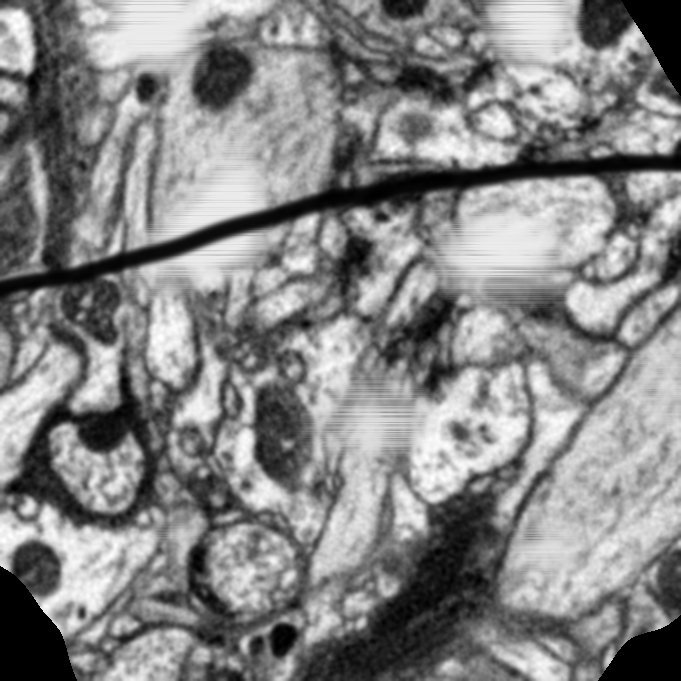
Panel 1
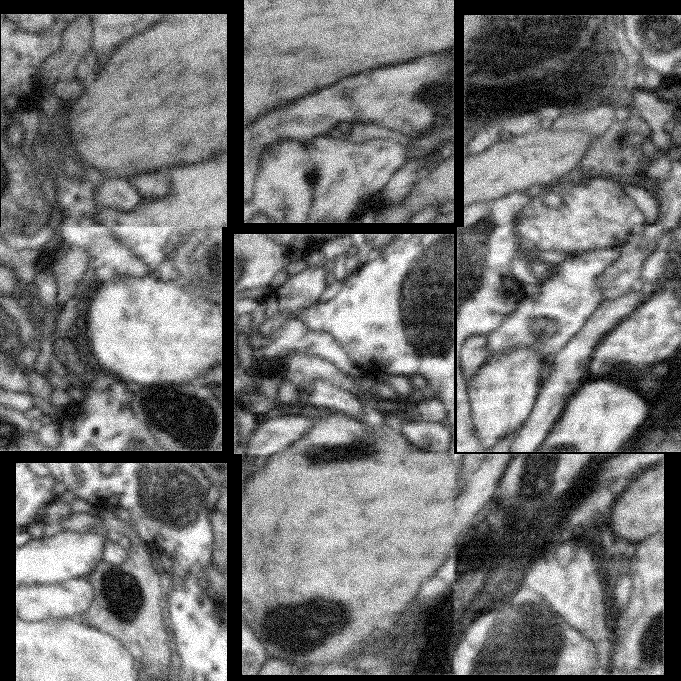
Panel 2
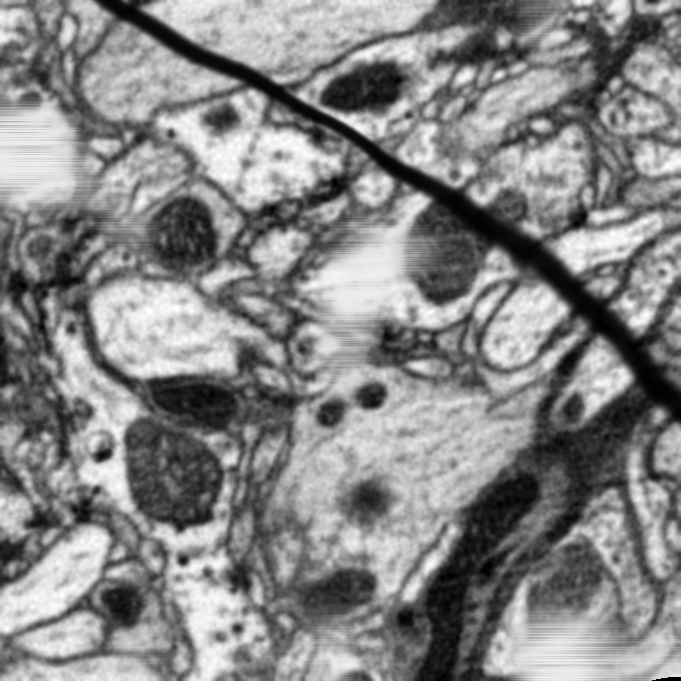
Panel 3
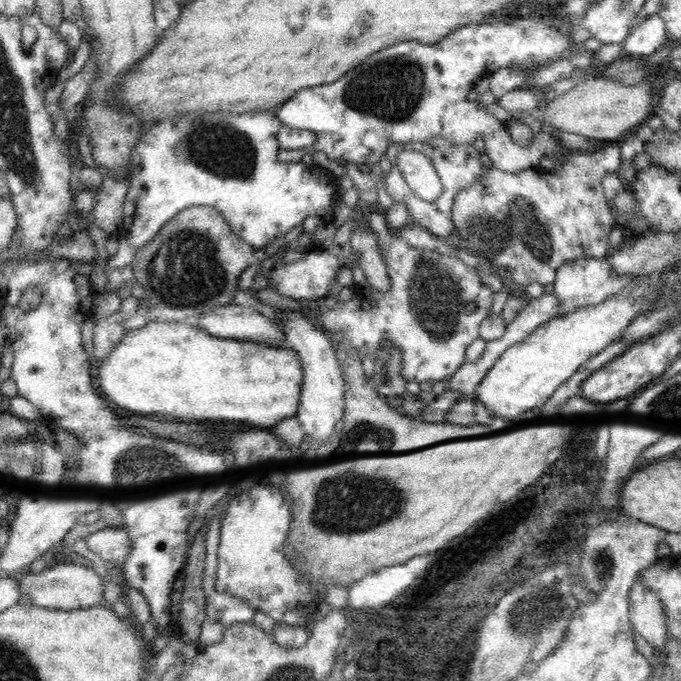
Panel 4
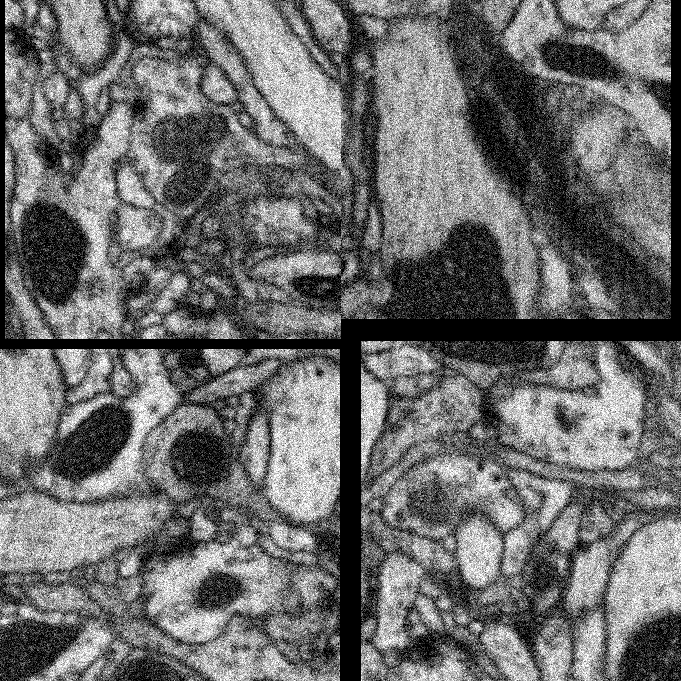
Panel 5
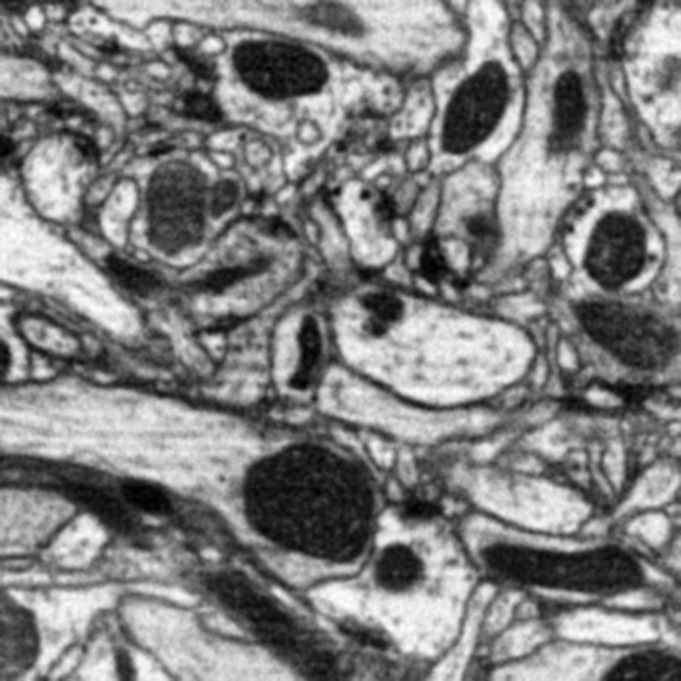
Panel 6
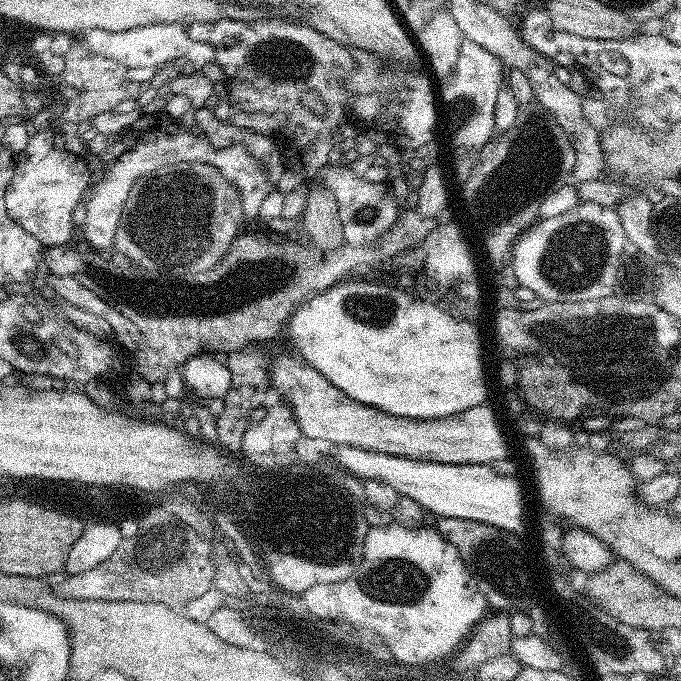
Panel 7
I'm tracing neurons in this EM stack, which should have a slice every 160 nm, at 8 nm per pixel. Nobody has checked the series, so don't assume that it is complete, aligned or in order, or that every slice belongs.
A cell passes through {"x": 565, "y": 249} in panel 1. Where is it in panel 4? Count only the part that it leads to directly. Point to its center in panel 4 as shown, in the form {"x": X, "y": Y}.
{"x": 174, "y": 368}

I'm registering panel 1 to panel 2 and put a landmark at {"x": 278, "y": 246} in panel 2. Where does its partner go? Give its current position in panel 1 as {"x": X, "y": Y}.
{"x": 467, "y": 369}

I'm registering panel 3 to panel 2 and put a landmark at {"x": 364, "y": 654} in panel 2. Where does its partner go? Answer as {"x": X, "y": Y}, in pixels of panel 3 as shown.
{"x": 380, "y": 635}

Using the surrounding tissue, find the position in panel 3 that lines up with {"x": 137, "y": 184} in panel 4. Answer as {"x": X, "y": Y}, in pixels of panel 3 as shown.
{"x": 135, "y": 152}

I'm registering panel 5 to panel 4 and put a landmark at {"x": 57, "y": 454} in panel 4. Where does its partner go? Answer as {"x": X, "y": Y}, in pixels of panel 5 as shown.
{"x": 388, "y": 580}

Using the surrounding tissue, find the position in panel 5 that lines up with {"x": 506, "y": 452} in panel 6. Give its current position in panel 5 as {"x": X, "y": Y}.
{"x": 425, "y": 481}

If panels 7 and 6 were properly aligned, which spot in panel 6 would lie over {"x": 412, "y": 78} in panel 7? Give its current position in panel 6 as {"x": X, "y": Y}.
{"x": 402, "y": 65}

